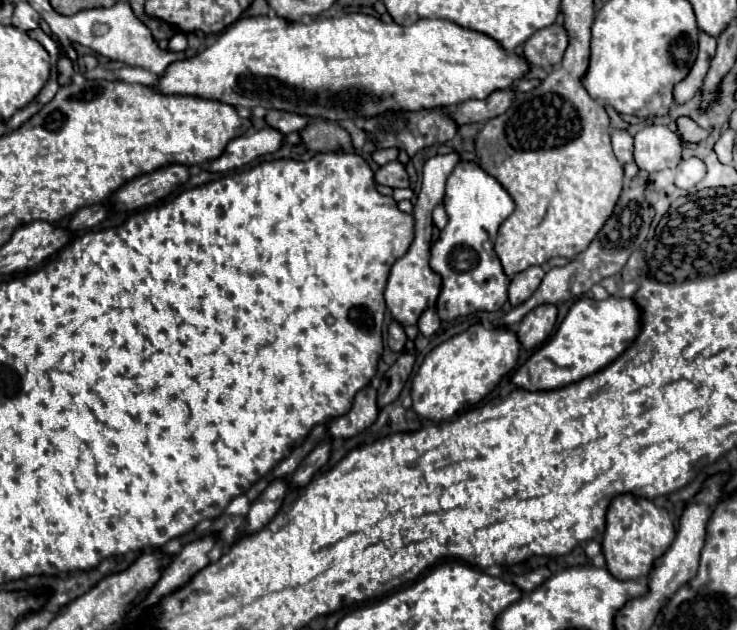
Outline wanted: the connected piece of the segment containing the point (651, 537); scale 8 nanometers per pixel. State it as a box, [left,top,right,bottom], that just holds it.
[603,494,675,580]

